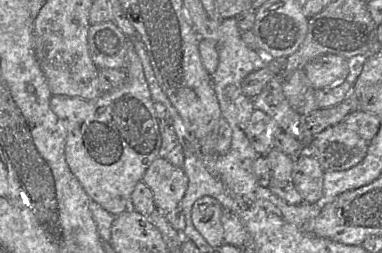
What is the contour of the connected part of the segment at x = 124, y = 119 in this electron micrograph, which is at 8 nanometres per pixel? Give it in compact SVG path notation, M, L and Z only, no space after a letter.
M132 39L127 40L126 82L113 91L102 93L94 100L52 95L50 108L66 129L66 162L91 200L115 216L131 208L131 194L150 164L159 157L161 134L159 119Z

